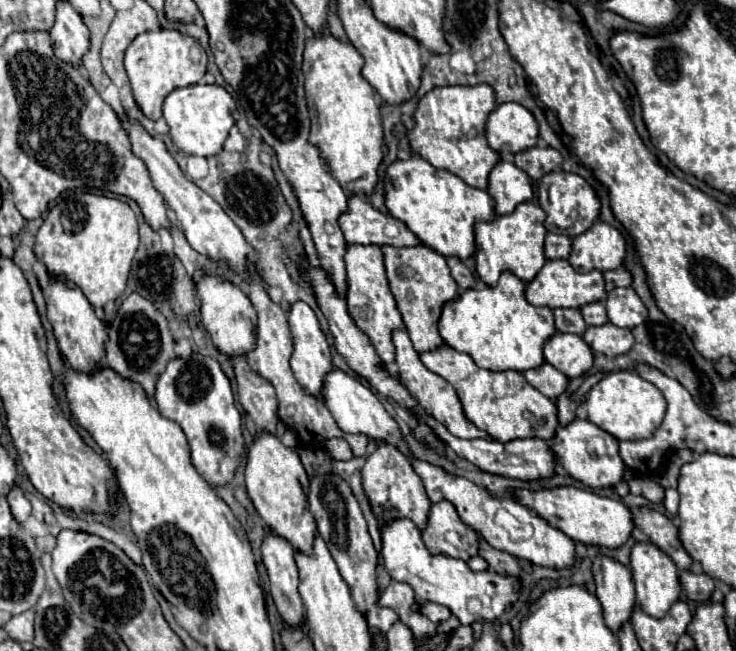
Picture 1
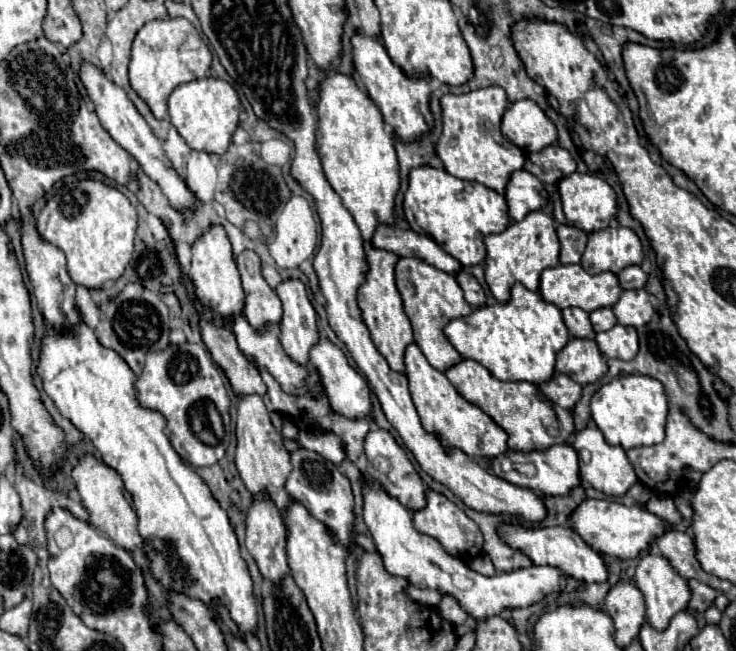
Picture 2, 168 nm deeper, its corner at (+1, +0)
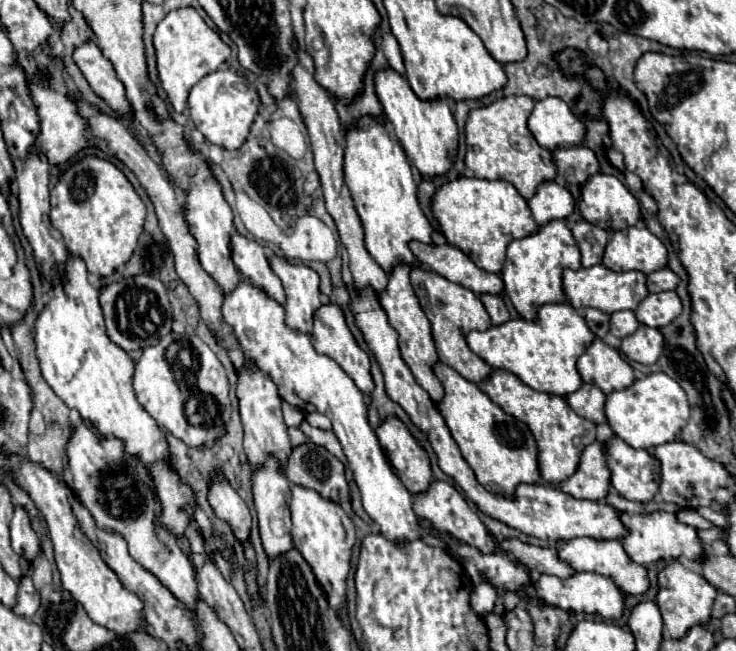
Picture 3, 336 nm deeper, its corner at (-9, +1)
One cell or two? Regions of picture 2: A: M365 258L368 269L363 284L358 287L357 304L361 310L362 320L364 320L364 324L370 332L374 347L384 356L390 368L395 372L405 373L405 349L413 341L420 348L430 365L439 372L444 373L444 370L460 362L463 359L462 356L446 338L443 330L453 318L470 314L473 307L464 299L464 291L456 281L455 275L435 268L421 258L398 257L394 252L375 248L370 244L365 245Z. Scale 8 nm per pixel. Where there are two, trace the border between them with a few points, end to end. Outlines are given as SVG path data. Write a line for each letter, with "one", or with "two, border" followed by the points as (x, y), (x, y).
A: two, border (399, 257), (394, 265), (394, 282), (401, 298), (403, 312), (410, 323), (413, 340)

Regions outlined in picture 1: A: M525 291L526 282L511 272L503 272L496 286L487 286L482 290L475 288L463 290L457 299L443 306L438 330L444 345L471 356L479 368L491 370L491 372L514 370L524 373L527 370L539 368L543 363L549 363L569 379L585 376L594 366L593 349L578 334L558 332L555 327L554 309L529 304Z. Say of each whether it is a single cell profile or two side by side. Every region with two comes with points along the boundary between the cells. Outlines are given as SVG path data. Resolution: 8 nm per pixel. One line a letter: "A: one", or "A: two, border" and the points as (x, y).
A: two, border (557, 332), (544, 344), (543, 355), (546, 362)

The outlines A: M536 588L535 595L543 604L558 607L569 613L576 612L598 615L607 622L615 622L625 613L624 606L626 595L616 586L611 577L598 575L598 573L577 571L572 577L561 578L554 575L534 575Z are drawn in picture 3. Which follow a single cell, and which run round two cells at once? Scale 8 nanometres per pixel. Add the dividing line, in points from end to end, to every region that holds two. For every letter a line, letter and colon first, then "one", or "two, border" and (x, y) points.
A: one

